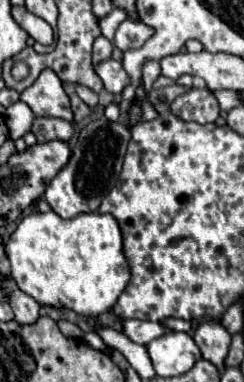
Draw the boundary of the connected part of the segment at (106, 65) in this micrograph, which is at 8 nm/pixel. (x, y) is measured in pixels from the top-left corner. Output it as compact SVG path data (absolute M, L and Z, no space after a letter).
M106 59L104 63L94 65L94 71L96 71L98 77L102 79L104 89L110 91L110 93L114 93L114 95L120 95L122 89L128 85L128 75L126 75L126 71L122 69L122 63L120 63L120 61Z

